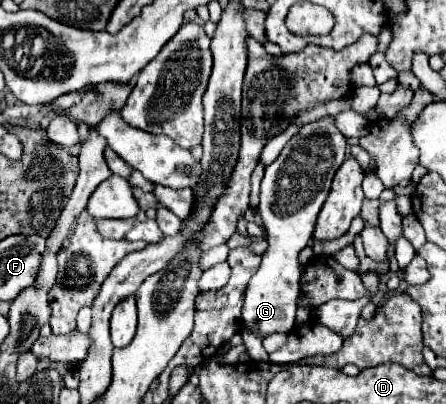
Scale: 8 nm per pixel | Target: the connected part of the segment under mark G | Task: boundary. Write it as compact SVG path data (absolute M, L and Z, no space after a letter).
M327 115L319 121L307 123L265 169L265 177L261 181L261 203L257 209L267 229L269 249L263 253L261 267L245 289L243 303L243 325L257 337L291 333L295 329L297 297L301 295L301 263L297 261L297 255L313 237L315 219L329 195L333 175L341 167L345 153L347 141L333 125L333 117Z

